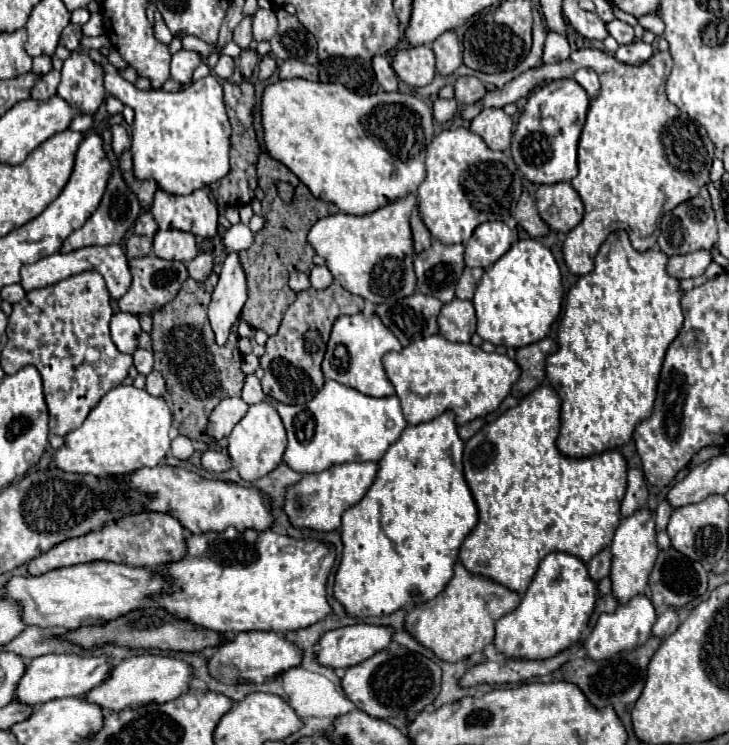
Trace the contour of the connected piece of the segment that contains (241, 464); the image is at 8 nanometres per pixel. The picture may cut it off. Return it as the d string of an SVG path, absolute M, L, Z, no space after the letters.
M270 402L252 404L246 416L234 426L232 434L228 436L228 454L240 476L248 482L254 482L272 472L282 462L284 450L286 450L286 430L276 408Z

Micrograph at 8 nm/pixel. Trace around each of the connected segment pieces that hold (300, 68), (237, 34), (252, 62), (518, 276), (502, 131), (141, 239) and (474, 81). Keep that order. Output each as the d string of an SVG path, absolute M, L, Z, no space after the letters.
M284 60L278 68L280 78L306 78L306 80L318 80L318 68L300 60Z
M244 16L234 30L234 42L240 48L246 48L252 42L252 16Z
M242 50L240 56L238 56L238 60L240 60L240 66L238 68L240 68L242 76L244 78L250 78L254 66L258 64L258 52L256 50Z
M526 238L490 266L472 298L478 316L478 336L494 346L522 348L546 338L550 326L562 311L562 275L552 252L538 240Z
M484 108L470 124L470 130L492 148L492 150L508 150L512 140L512 118L502 108Z
M132 234L132 236L126 240L126 256L128 256L128 258L148 256L150 252L152 252L152 238Z
M462 76L454 82L454 100L458 104L474 104L484 98L484 84L474 76Z

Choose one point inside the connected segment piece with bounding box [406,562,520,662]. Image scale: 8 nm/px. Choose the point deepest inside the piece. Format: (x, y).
(459, 622)

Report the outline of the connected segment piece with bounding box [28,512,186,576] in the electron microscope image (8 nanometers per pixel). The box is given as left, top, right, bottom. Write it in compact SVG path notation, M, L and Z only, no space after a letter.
M134 514L130 518L122 518L118 522L110 522L98 532L90 532L82 538L72 538L60 542L46 554L40 554L28 564L30 576L40 576L44 572L66 568L74 564L86 564L94 560L108 560L108 562L122 562L128 566L150 566L152 570L182 560L186 554L186 538L182 524L172 518L170 514Z

